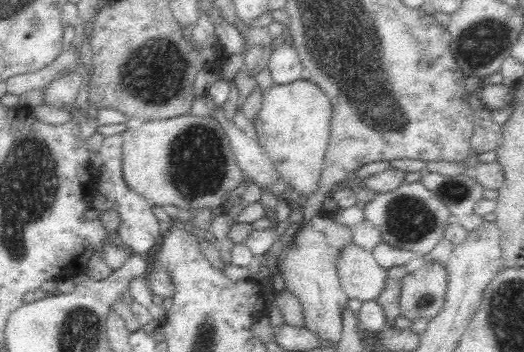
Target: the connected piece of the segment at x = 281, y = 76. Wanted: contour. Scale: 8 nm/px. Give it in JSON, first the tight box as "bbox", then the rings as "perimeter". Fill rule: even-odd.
{"bbox":[268,42,305,85],"perimeter":[[[282,42],[272,46],[268,67],[274,83],[284,85],[305,76],[297,49],[292,43]]]}

